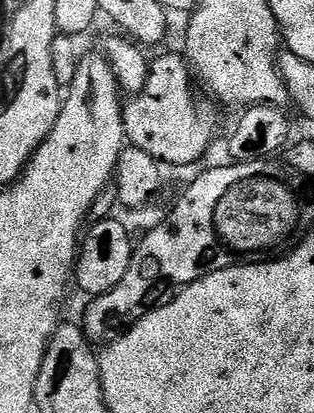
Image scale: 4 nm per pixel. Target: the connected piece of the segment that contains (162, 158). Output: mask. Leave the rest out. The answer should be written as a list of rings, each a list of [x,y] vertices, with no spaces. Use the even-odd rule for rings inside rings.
[[[181,54],[162,55],[150,64],[150,76],[139,95],[122,112],[126,143],[144,149],[163,165],[186,167],[206,155],[214,143],[214,111],[211,104],[197,103],[190,92],[192,71]]]

